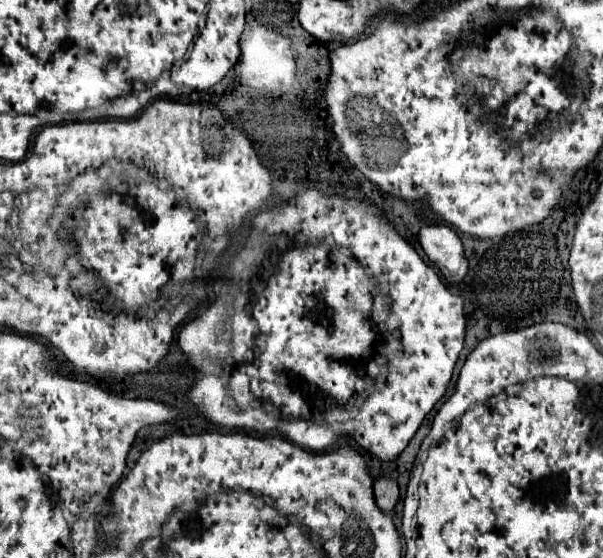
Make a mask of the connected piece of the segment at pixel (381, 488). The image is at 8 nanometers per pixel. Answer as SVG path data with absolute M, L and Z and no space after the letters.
M376 477L376 481L374 481L374 497L376 497L378 507L384 513L390 513L394 509L394 505L398 503L398 499L400 499L400 489L398 489L396 479L392 479L392 477Z

